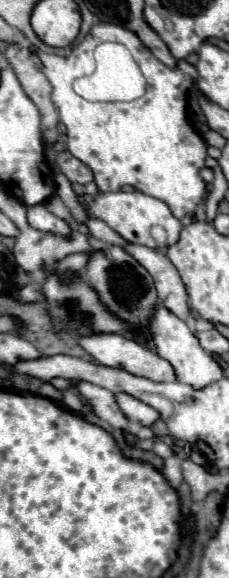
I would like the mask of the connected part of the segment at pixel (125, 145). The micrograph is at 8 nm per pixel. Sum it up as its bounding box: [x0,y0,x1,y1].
[30,22,208,220]

